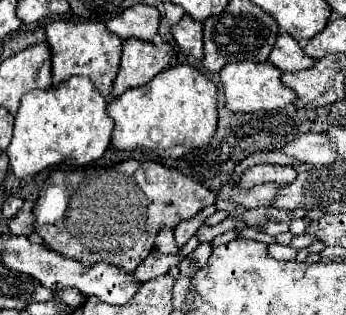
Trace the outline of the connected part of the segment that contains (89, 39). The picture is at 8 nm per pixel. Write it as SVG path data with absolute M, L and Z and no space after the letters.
M51 22L45 28L47 46L51 50L51 74L53 86L71 78L71 76L85 76L89 78L97 90L111 102L111 84L119 70L119 56L121 56L121 40L107 32L103 22Z

